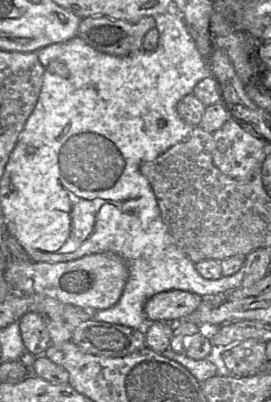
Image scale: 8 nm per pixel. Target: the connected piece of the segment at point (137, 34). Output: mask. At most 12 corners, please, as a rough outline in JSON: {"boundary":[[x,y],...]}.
{"boundary":[[92,16],[77,36],[102,53],[129,56],[155,25]]}

